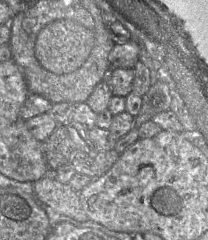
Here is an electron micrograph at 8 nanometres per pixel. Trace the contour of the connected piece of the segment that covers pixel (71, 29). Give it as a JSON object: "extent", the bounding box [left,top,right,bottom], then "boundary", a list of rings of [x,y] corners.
{"extent":[35,19,94,75],"boundary":[[[60,19],[47,24],[35,42],[35,57],[47,71],[61,75],[80,68],[94,45],[94,31]]]}

